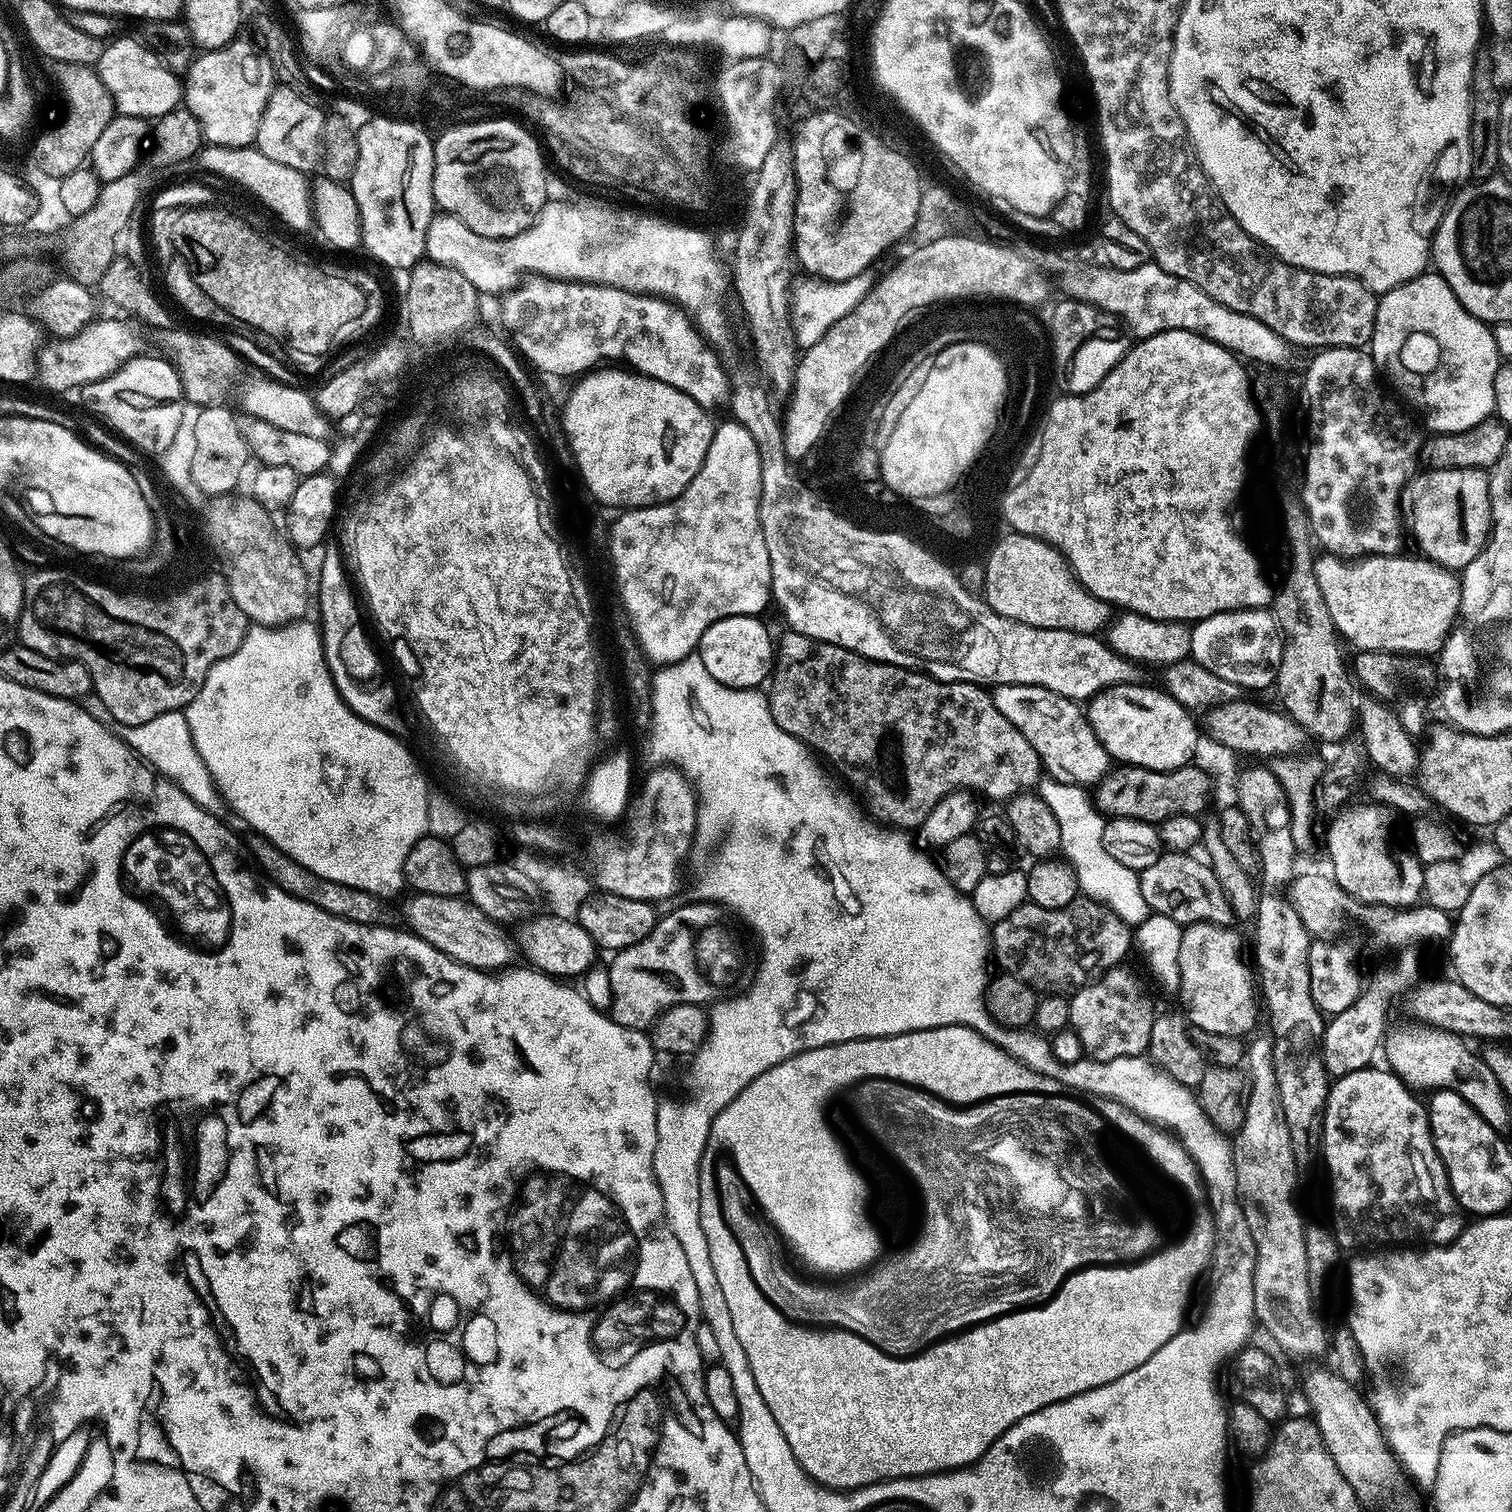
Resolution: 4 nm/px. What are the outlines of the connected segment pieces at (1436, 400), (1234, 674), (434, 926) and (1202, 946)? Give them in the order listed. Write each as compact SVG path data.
M1435 270L1421 271L1420 275L1415 276L1410 282L1398 285L1394 290L1383 293L1377 299L1370 355L1377 369L1382 373L1383 379L1385 381L1388 379L1424 415L1424 424L1429 428L1427 430L1429 433L1449 434L1451 432L1465 432L1474 426L1478 426L1483 420L1489 419L1496 411L1496 407L1494 406L1494 374L1498 374L1502 357L1496 345L1495 331L1489 325L1485 324L1484 321L1474 318L1474 314L1470 314L1464 309L1462 302L1458 302L1454 290L1450 290L1448 283Z
M1241 608L1234 612L1219 612L1205 620L1195 621L1192 628L1191 659L1220 678L1236 682L1245 690L1271 689L1282 662L1284 638L1268 608Z
M417 892L409 895L409 900L405 902L404 908L402 904L402 916L408 919L407 927L412 935L422 938L429 948L436 949L444 956L448 956L452 960L456 960L460 964L465 964L471 968L479 968L481 970L504 970L513 963L512 948L514 952L514 940L507 936L505 929L499 923L496 923L490 917L472 904L467 898L451 896L450 898L442 898L434 894L422 894Z
M1189 924L1184 928L1182 946L1178 949L1178 996L1184 999L1183 1011L1189 1025L1202 1026L1202 1030L1210 1030L1210 1034L1244 1038L1256 1024L1258 992L1254 987L1253 969L1244 965L1240 936L1234 929L1223 924Z

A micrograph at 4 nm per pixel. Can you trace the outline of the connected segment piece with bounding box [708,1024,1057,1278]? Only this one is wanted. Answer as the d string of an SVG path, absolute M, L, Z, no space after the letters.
M955 1024L954 1026L942 1026L941 1028L918 1028L911 1032L903 1032L897 1036L871 1036L865 1040L847 1040L841 1044L831 1044L821 1048L807 1048L796 1056L786 1058L786 1062L778 1062L778 1066L770 1066L770 1070L766 1070L766 1074L758 1074L758 1078L754 1078L754 1082L750 1082L750 1086L746 1086L746 1090L742 1090L742 1094L738 1094L738 1098L734 1098L734 1102L730 1102L730 1106L723 1108L712 1123L708 1147L712 1150L715 1150L716 1147L725 1148L732 1155L728 1156L731 1163L735 1165L737 1174L743 1178L751 1199L753 1200L754 1198L760 1203L761 1210L772 1219L772 1222L770 1221L771 1227L773 1229L776 1227L788 1239L789 1246L800 1255L802 1263L809 1264L816 1272L825 1272L828 1276L844 1278L846 1277L847 1268L860 1268L860 1264L868 1264L868 1260L872 1260L872 1256L876 1256L876 1232L872 1232L872 1224L868 1224L868 1216L864 1216L864 1184L860 1184L860 1176L856 1176L856 1172L852 1172L852 1168L848 1168L848 1160L843 1160L841 1152L824 1152L824 1124L830 1119L828 1103L843 1088L850 1087L849 1089L851 1089L866 1080L890 1080L915 1086L940 1097L941 1100L953 1106L967 1106L969 1104L988 1102L991 1101L993 1096L1013 1096L1019 1092L1052 1094L1057 1091L1056 1084L1052 1081L1052 1078L1049 1078L1045 1073L1035 1072L1025 1067L1019 1060L1013 1059L1007 1051L1002 1052L982 1036L985 1035L973 1028Z

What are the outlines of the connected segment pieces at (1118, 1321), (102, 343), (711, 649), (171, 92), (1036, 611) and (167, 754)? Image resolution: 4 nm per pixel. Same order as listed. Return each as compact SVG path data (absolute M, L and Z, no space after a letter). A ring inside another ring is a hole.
M709 1150L702 1154L700 1159L700 1197L698 1198L698 1218L702 1222L702 1231L706 1233L706 1243L710 1249L710 1262L714 1267L714 1274L718 1278L722 1294L726 1297L726 1303L730 1310L730 1319L734 1321L734 1334L738 1334L738 1342L742 1346L742 1350L746 1350L746 1362L750 1362L750 1374L754 1374L754 1382L758 1386L758 1394L762 1394L762 1402L766 1402L766 1406L770 1406L770 1414L774 1414L774 1422L778 1422L778 1430L782 1430L782 1434L786 1434L786 1442L790 1442L790 1450L794 1454L796 1461L802 1466L802 1470L817 1484L821 1484L823 1488L830 1488L833 1490L855 1490L858 1488L865 1488L871 1484L878 1484L885 1480L903 1480L910 1476L935 1476L938 1472L950 1472L953 1470L963 1470L969 1464L976 1463L981 1460L986 1454L986 1450L990 1450L990 1446L1002 1434L1006 1434L1006 1430L1010 1430L1010 1426L1014 1426L1018 1422L1022 1422L1022 1418L1026 1418L1026 1414L1034 1414L1038 1410L1042 1410L1051 1404L1062 1402L1066 1398L1074 1398L1078 1394L1082 1394L1086 1390L1094 1390L1098 1386L1106 1386L1106 1382L1114 1382L1118 1378L1122 1378L1122 1374L1130 1374L1130 1370L1140 1370L1142 1362L1146 1362L1146 1358L1156 1356L1158 1350L1168 1347L1170 1338L1174 1338L1174 1334L1178 1334L1180 1329L1185 1327L1186 1320L1184 1320L1184 1311L1188 1308L1188 1299L1192 1296L1192 1287L1196 1284L1196 1279L1201 1279L1202 1273L1200 1272L1200 1264L1140 1264L1140 1267L1134 1268L1121 1268L1119 1271L1103 1271L1099 1266L1089 1266L1080 1269L1079 1272L1072 1273L1064 1279L1058 1291L1052 1295L1048 1300L1043 1301L1039 1306L1024 1306L1019 1310L1004 1313L1003 1316L997 1316L993 1319L983 1321L982 1326L975 1329L972 1344L956 1344L952 1348L952 1352L936 1352L937 1350L925 1350L920 1353L918 1359L904 1358L899 1362L880 1362L884 1364L872 1364L878 1360L877 1353L872 1350L863 1350L864 1352L828 1352L828 1336L829 1333L824 1330L805 1330L801 1325L792 1323L787 1317L777 1310L774 1305L767 1301L763 1296L760 1288L755 1285L754 1278L750 1274L748 1263L743 1256L742 1248L736 1240L734 1234L731 1232L730 1227L723 1221L722 1210L719 1204L719 1191L716 1189L716 1165L718 1163L718 1156L715 1156L715 1151Z
M97 318L76 336L66 336L41 349L38 357L38 380L52 392L64 392L67 388L80 390L87 384L114 375L124 364L136 356L145 355L144 336L135 323L127 319L103 320ZM130 323L130 324L127 324ZM136 328L138 329L136 329Z
M731 616L712 623L702 634L698 649L702 666L710 670L710 678L718 678L718 682L731 688L755 689L769 679L774 667L774 636L772 640L762 621L760 616Z
M123 34L117 35L111 42L105 43L100 60L94 67L102 78L106 90L110 90L117 113L121 116L137 116L151 121L181 107L181 77L169 70L160 61L157 52L153 52L143 39L131 40Z
M1006 534L984 562L986 582L982 594L1000 617L1039 629L1064 629L1088 635L1099 633L1109 623L1110 606L1085 590L1056 548L1032 536Z
M96 693L85 697L82 707L96 722L102 722L109 728L109 731L124 741L153 771L156 771L163 779L170 780L179 786L196 805L202 806L207 813L215 816L221 818L226 816L227 803L217 790L212 775L206 769L206 764L203 762L202 756L198 754L197 747L194 746L189 723L186 722L183 711L168 711L140 726L126 726L124 723L116 722L110 710L103 705L103 701L98 698Z

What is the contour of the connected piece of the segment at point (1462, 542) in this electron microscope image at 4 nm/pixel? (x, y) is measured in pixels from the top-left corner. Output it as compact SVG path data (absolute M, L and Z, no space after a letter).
M1451 468L1450 470L1438 470L1430 471L1428 469L1419 471L1415 473L1411 479L1407 481L1404 485L1403 490L1400 492L1400 512L1401 512L1401 521L1405 526L1405 529L1408 529L1412 532L1412 536L1421 552L1419 552L1425 559L1434 561L1438 565L1446 568L1448 571L1462 572L1466 565L1469 565L1470 562L1474 560L1481 552L1485 546L1485 542L1488 540L1488 535L1491 532L1492 528L1492 501L1489 498L1489 490L1486 486L1480 486L1477 488L1474 485L1479 476L1475 469L1472 468Z

